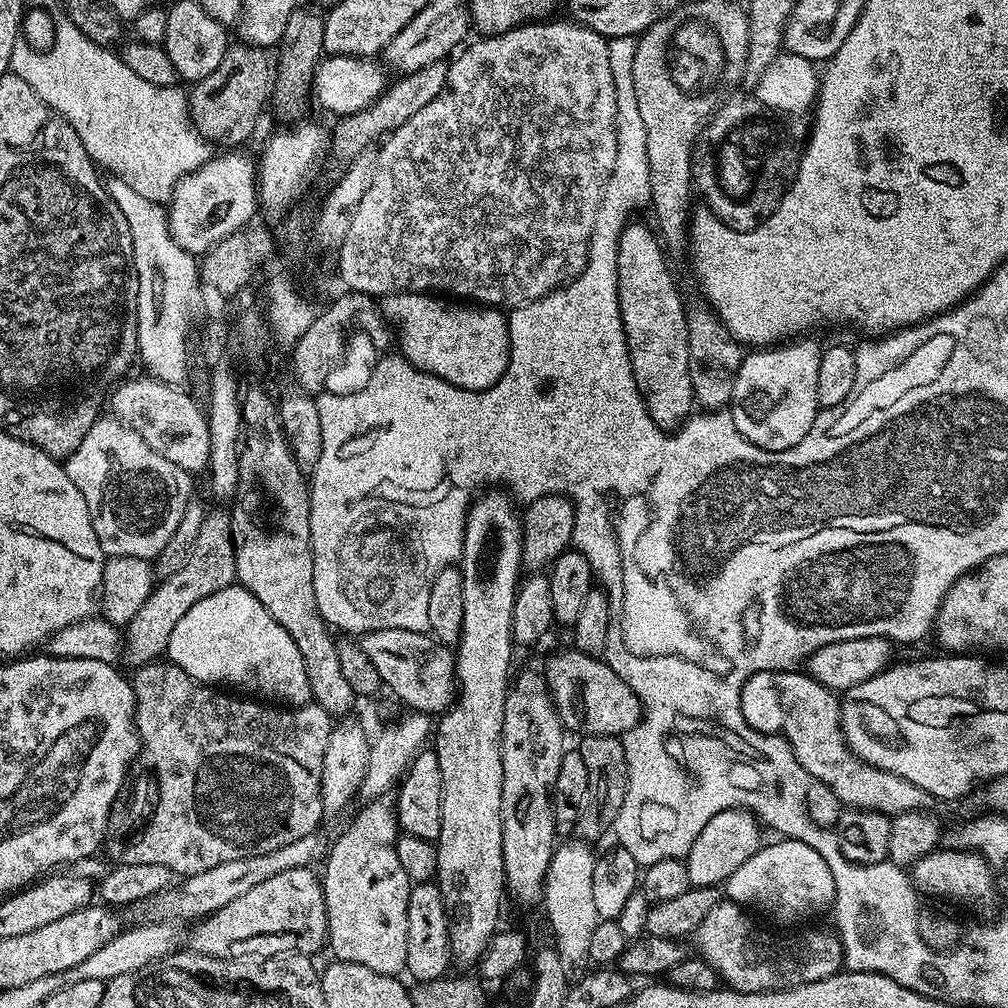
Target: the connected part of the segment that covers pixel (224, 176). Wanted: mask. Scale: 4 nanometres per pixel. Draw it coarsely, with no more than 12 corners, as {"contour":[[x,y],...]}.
{"contour":[[213,155],[167,205],[197,258],[258,212],[258,164]]}

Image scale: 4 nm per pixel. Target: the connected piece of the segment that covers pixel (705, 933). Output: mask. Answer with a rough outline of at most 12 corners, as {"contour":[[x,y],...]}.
{"contour":[[721,899],[694,933],[733,992],[781,992],[844,968],[835,934],[771,936]]}

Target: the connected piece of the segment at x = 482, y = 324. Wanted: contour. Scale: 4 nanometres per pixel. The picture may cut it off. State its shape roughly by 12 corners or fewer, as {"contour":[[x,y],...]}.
{"contour":[[393,292],[399,355],[481,392],[508,368],[496,306]]}

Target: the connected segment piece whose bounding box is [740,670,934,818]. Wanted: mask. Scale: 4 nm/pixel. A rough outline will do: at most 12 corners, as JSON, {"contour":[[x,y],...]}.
{"contour":[[804,670],[742,686],[754,730],[782,736],[841,805],[889,818],[934,797],[844,740],[841,697]]}

